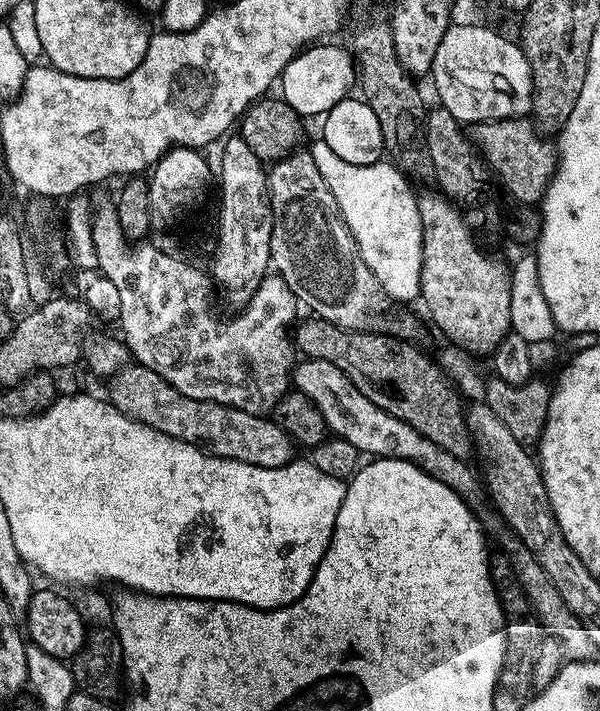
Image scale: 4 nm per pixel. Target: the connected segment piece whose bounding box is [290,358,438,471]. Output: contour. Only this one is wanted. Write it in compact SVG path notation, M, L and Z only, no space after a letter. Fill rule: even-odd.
M301 359L295 365L290 380L295 391L314 402L314 406L322 414L325 429L333 437L350 442L350 446L372 458L409 460L411 464L418 465L424 471L431 469L428 456L437 455L438 450L426 437L418 434L414 426L374 406L374 402L370 402L370 398L366 398L366 394L362 394L362 390L358 390L358 386L354 386L354 382L350 382L350 378L346 378L346 374L342 374L342 370L334 366L334 362Z

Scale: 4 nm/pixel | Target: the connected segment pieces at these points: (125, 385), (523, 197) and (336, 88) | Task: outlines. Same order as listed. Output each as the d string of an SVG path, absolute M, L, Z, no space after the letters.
M135 362L120 369L107 381L107 399L112 407L126 414L126 418L142 422L170 438L195 444L210 456L246 462L254 466L277 468L294 456L294 444L278 444L278 429L271 419L255 416L246 410L227 408L209 400L186 398L162 374Z
M528 118L511 120L482 120L467 129L472 147L489 169L493 168L504 179L504 188L520 206L536 206L543 201L548 183L556 175L558 148L555 143L539 136L537 125Z
M320 42L297 52L278 81L279 95L301 118L323 117L339 100L345 99L357 83L358 68L353 57L345 49L344 53L328 43L332 42Z

